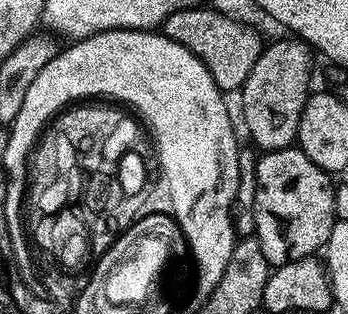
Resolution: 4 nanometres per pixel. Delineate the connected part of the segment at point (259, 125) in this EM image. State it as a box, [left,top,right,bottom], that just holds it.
[239,39,315,152]

